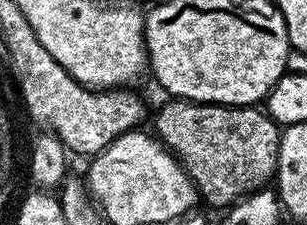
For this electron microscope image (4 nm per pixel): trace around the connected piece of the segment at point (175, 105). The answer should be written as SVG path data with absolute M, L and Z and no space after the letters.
M167 100L155 114L153 130L187 171L196 191L200 195L212 194L219 202L226 200L227 190L247 192L252 188L266 187L279 167L281 127L255 106L217 106Z

